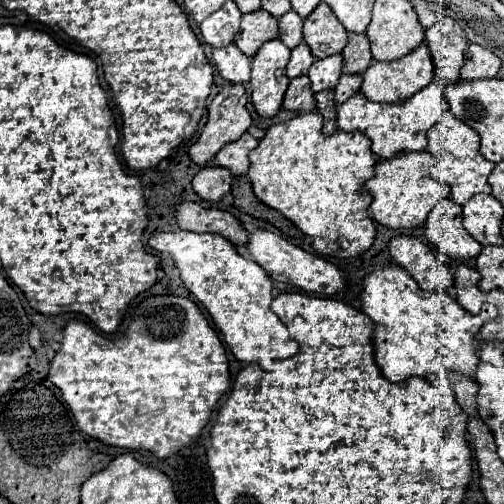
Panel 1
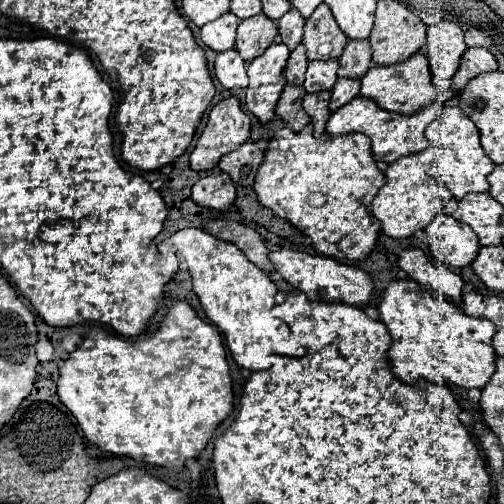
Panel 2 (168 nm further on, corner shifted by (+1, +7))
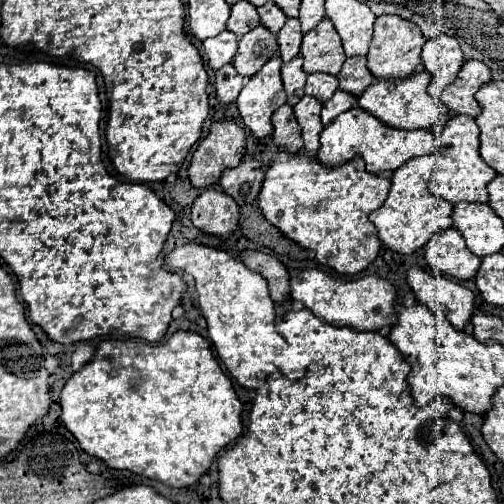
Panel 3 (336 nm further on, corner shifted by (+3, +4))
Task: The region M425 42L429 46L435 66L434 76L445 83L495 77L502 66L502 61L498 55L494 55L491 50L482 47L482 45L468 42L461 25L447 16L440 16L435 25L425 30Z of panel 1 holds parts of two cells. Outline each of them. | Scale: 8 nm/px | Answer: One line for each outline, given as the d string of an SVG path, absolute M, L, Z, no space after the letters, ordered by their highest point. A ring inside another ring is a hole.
M440 16L435 25L425 30L425 42L435 66L434 76L445 83L459 81L465 51L470 45L461 25L454 19Z
M470 42L464 56L464 65L460 72L460 80L475 81L497 76L502 66L498 55L476 43Z

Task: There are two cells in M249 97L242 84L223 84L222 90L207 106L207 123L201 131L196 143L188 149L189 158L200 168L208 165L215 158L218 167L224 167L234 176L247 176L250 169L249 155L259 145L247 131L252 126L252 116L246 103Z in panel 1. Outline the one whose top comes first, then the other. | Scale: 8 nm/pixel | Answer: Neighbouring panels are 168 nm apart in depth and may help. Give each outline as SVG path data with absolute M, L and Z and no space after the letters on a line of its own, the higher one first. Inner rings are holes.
M223 84L222 90L207 106L207 123L205 123L201 135L196 143L193 143L190 149L188 149L189 158L191 158L194 164L200 166L200 168L204 168L204 166L208 165L209 161L217 156L222 147L227 145L227 143L238 141L248 131L252 126L252 116L248 109L246 109L248 99L249 97L246 94L244 85Z
M245 132L238 141L227 143L215 156L218 167L224 167L234 176L247 176L250 169L249 155L259 145L259 140Z

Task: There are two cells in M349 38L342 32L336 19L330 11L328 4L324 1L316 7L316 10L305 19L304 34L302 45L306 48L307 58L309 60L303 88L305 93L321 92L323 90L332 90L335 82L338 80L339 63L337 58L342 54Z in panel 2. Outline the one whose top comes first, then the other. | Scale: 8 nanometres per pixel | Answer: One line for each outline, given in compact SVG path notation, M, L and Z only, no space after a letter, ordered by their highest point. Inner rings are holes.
M324 1L316 7L316 10L305 19L302 45L306 48L308 60L328 60L328 58L339 58L348 43L349 38L342 32L336 19L330 11L328 4Z
M336 58L309 60L303 88L305 93L332 90L338 80L339 63Z

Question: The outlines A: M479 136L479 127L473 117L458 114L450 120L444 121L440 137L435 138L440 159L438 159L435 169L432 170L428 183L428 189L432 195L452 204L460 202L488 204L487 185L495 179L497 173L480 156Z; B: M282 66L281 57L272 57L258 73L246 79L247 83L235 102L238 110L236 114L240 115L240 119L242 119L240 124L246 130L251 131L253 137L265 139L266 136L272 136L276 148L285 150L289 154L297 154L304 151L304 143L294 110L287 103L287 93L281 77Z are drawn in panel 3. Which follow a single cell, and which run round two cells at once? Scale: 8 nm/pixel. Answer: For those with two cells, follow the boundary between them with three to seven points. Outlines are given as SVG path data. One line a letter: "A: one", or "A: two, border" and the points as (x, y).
A: one
B: two, border (286, 102), (271, 115), (271, 135)

